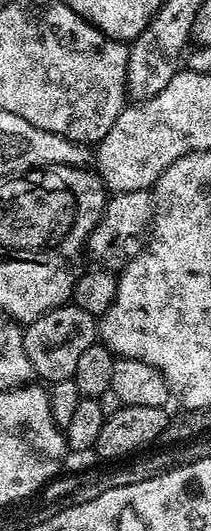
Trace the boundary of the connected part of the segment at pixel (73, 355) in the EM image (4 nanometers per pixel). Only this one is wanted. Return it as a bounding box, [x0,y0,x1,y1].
[23,302,98,382]

